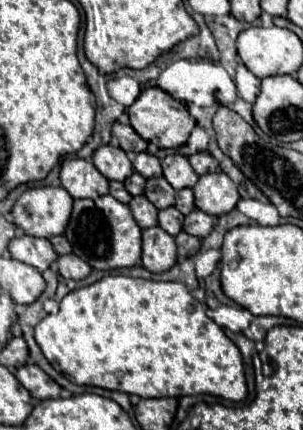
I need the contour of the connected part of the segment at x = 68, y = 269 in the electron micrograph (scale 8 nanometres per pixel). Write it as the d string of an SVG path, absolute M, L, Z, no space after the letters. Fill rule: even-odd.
M73 253L59 257L57 259L57 269L59 269L59 273L65 279L75 279L75 281L85 279L91 273L91 267L83 259L79 259L77 255L73 255Z

